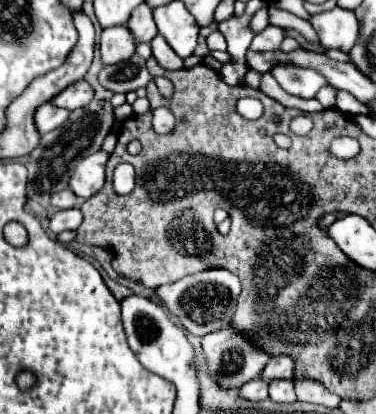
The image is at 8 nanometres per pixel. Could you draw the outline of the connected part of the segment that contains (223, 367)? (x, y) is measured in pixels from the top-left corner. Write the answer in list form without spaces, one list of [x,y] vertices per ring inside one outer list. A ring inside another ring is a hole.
[[[231,327],[201,337],[201,347],[203,347],[209,377],[225,391],[241,387],[247,381],[259,377],[259,373],[263,371],[263,365],[267,365],[267,361],[271,359],[261,349],[255,349],[255,345],[251,345],[247,339],[243,339],[243,335],[235,333],[235,329]]]

